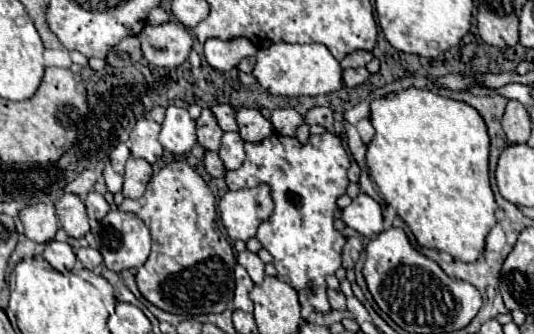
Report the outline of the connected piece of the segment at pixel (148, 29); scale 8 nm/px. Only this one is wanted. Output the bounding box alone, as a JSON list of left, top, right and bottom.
[139,22,191,68]

